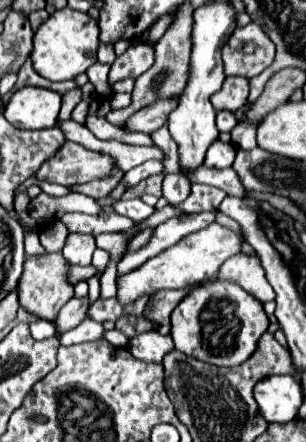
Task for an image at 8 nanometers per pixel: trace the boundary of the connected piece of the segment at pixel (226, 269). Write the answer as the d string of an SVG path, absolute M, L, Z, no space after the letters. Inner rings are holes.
M236 254L230 256L220 272L212 280L230 280L242 286L248 294L252 294L260 302L268 302L276 298L274 288L266 280L266 272L260 264L260 258L256 254Z

